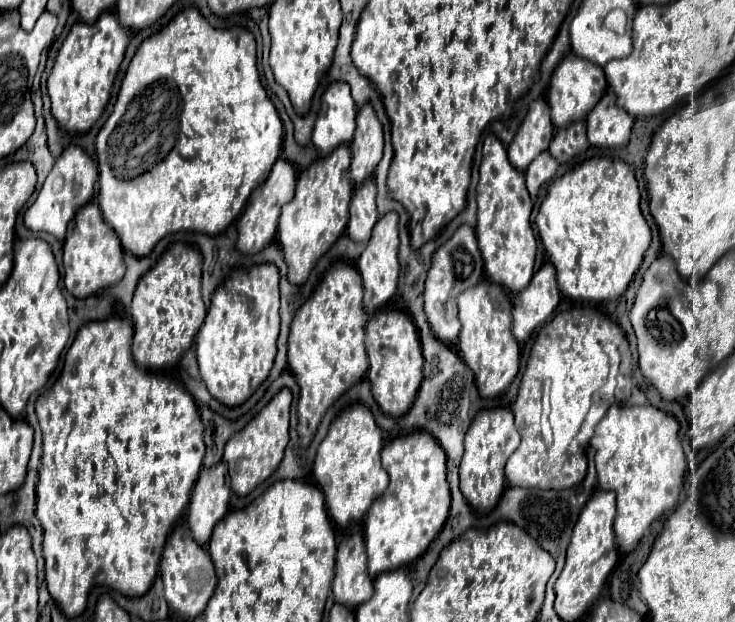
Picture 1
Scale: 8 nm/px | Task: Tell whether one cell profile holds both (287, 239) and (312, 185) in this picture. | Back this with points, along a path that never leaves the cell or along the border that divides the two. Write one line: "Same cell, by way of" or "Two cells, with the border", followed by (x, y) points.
Same cell, by way of (300, 230)

